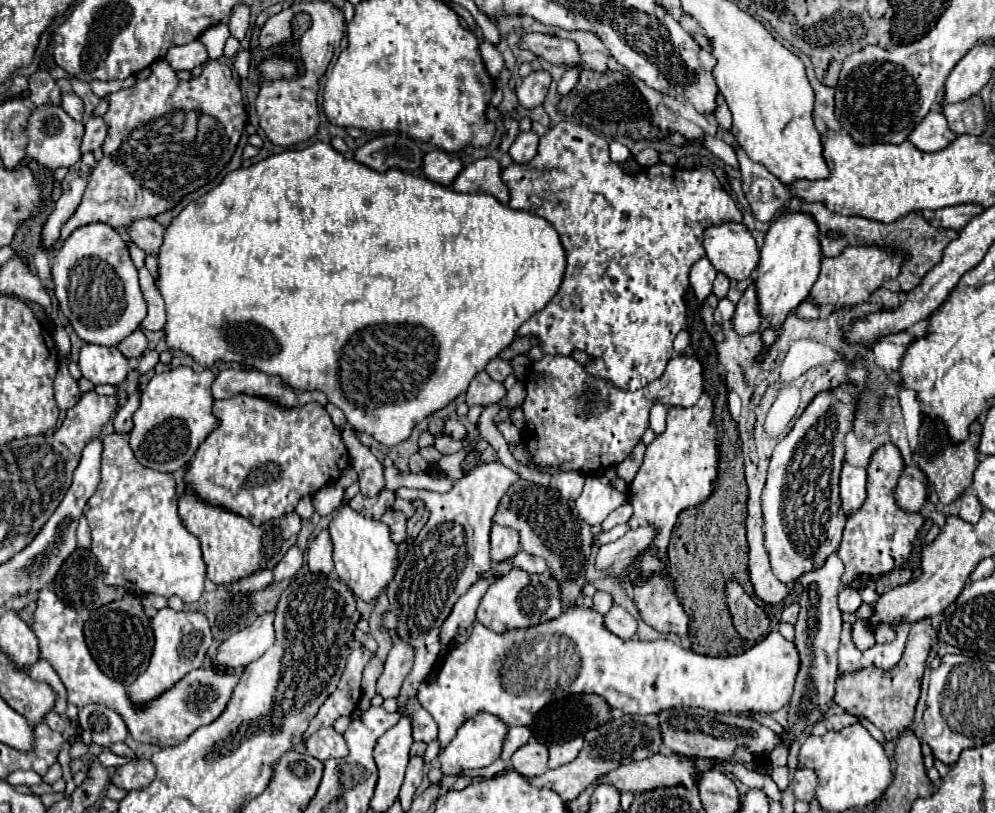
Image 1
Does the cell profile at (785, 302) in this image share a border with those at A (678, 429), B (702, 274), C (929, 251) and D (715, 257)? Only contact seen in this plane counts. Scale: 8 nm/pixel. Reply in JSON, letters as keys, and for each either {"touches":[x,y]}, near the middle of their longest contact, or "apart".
{"A":"apart","B":"apart","C":{"touches":[815,225]},"D":{"touches":[757,263]}}

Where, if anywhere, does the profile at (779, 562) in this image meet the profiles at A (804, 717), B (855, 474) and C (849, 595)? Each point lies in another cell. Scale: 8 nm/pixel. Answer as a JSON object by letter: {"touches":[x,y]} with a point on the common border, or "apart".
{"A":{"touches":[818,567]},"B":{"touches":[838,491]},"C":"apart"}

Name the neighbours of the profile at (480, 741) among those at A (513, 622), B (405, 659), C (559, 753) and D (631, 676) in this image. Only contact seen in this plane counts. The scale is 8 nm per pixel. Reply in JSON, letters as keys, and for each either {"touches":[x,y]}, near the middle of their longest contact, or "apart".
{"A":"apart","B":"apart","C":"apart","D":{"touches":[472,717]}}

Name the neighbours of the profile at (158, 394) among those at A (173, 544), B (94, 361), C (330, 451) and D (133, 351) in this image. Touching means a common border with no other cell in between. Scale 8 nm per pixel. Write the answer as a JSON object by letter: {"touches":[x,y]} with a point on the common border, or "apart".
{"A":{"touches":[139,460]},"B":"apart","C":{"touches":[210,433]},"D":"apart"}

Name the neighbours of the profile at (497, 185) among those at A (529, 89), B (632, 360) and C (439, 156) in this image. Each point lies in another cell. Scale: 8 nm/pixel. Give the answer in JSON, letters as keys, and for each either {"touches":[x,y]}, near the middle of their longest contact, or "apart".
{"A":"apart","B":{"touches":[506,186]},"C":{"touches":[457,175]}}

